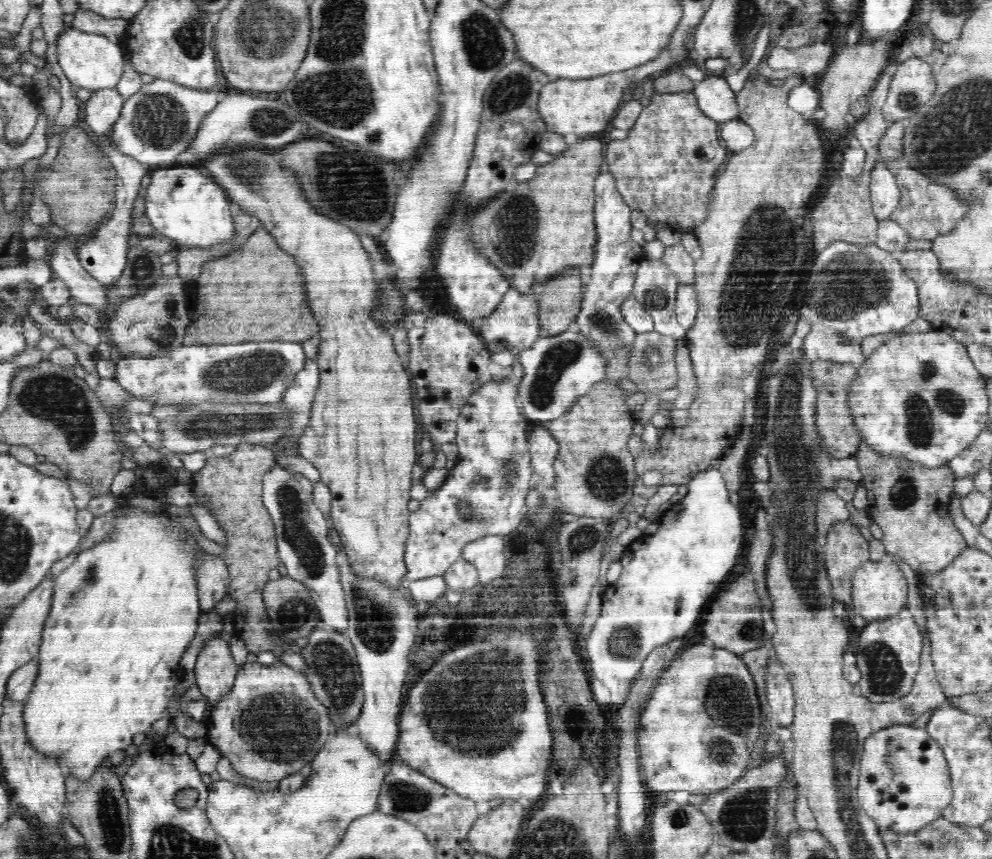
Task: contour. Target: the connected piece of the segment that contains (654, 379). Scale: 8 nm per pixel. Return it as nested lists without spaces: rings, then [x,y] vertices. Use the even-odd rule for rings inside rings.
[[[656,332],[641,333],[637,334],[635,344],[632,345],[632,350],[630,350],[630,358],[628,358],[628,378],[640,388],[641,392],[644,392],[648,396],[648,401],[640,407],[642,411],[637,414],[638,421],[643,425],[650,424],[651,418],[658,413],[661,392],[668,390],[668,388],[674,388],[676,382],[678,382],[677,365],[674,361],[675,345],[676,340],[670,336]]]

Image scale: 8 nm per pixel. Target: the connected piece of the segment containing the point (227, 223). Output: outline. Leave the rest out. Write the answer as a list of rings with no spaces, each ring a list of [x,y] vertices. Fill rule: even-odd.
[[[159,166],[150,172],[151,183],[144,196],[146,216],[158,233],[176,240],[180,247],[214,246],[220,242],[232,242],[236,238],[234,219],[231,217],[226,191],[213,178],[202,174],[192,166]]]

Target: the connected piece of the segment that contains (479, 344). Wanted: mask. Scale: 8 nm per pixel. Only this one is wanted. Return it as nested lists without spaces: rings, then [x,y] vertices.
[[[440,313],[428,315],[426,324],[422,328],[416,328],[412,324],[407,327],[408,341],[410,341],[410,351],[408,353],[409,366],[411,372],[411,382],[416,386],[416,398],[418,402],[418,412],[420,422],[429,436],[438,442],[456,442],[457,420],[461,414],[461,409],[468,405],[470,396],[482,384],[490,380],[490,354],[481,336],[473,330],[466,320],[462,320],[452,313]]]

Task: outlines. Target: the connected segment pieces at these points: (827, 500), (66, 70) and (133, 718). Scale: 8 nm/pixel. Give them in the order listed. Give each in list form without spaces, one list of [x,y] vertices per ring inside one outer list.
[[[836,491],[820,492],[816,502],[816,526],[820,538],[825,540],[834,524],[846,520],[849,520],[846,501]]]
[[[72,27],[66,28],[56,42],[59,68],[72,86],[100,91],[116,87],[124,72],[125,60],[123,47],[116,39],[107,36],[80,32]]]
[[[130,508],[132,512],[130,512],[130,516],[126,516],[124,520],[118,520],[118,524],[114,526],[114,532],[112,532],[112,536],[110,538],[106,538],[101,544],[94,546],[93,548],[79,551],[75,561],[65,570],[62,571],[60,575],[55,578],[54,588],[53,588],[53,602],[51,604],[51,611],[45,620],[45,625],[42,631],[42,642],[40,643],[39,653],[37,656],[38,659],[38,672],[37,678],[34,681],[34,686],[31,688],[29,692],[29,696],[25,702],[24,706],[24,719],[25,719],[25,729],[28,732],[28,738],[30,740],[30,745],[34,745],[34,749],[38,750],[38,753],[46,754],[46,757],[54,757],[57,758],[58,764],[63,768],[66,776],[72,775],[74,778],[78,778],[78,781],[88,781],[91,777],[96,776],[97,769],[101,766],[101,763],[108,760],[108,757],[115,753],[119,749],[126,750],[130,748],[130,744],[133,744],[134,734],[140,734],[140,732],[147,733],[150,731],[150,728],[156,720],[160,720],[162,716],[164,716],[164,712],[168,708],[168,704],[170,704],[170,698],[175,695],[175,684],[178,680],[181,679],[182,670],[180,669],[180,659],[182,658],[182,654],[190,641],[196,636],[198,619],[201,613],[200,601],[197,595],[197,582],[194,580],[194,566],[192,566],[192,548],[196,546],[196,542],[190,538],[190,534],[186,534],[184,530],[182,530],[182,526],[178,526],[178,522],[176,522],[176,518],[172,518],[170,514],[164,514],[164,512],[146,512],[140,510],[134,510],[134,508]]]

